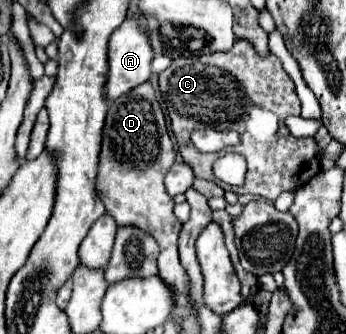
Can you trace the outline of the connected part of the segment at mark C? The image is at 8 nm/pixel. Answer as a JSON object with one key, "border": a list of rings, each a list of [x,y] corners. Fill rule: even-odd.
{"border":[[[246,38],[236,40],[234,48],[228,52],[216,52],[216,54],[190,54],[190,56],[180,56],[176,58],[170,68],[160,72],[160,90],[168,106],[168,116],[172,120],[172,130],[178,140],[182,158],[186,164],[192,166],[196,178],[212,180],[218,182],[212,174],[212,162],[220,158],[226,152],[238,152],[244,154],[248,162],[248,172],[246,172],[246,184],[242,188],[234,188],[228,184],[218,182],[224,190],[232,190],[236,194],[254,194],[262,196],[270,202],[274,202],[282,192],[296,192],[296,188],[306,186],[316,174],[320,174],[320,158],[322,158],[322,148],[316,144],[314,138],[294,138],[284,120],[286,116],[298,116],[300,114],[300,100],[294,92],[294,82],[290,76],[284,72],[282,64],[274,54],[260,56],[256,54],[256,48],[252,42],[246,42]],[[194,128],[218,128],[218,130],[236,130],[240,134],[240,144],[238,146],[228,146],[220,152],[200,152],[194,148],[190,142],[190,134]]]}

